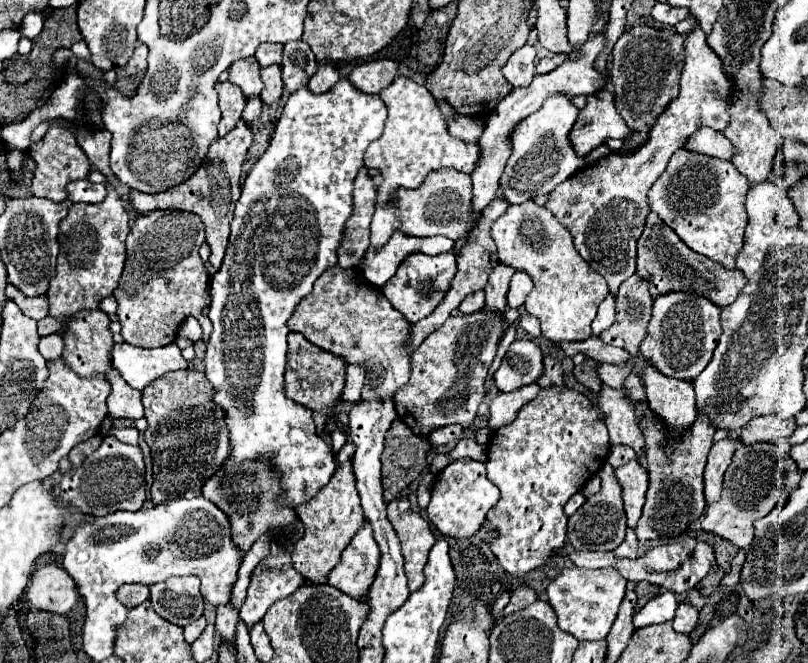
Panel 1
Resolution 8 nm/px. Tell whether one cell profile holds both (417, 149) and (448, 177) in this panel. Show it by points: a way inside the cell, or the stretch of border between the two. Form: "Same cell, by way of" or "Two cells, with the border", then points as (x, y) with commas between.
Two cells, with the border (391, 199), (393, 198), (393, 193), (399, 187), (419, 188), (431, 171), (439, 171), (439, 169), (450, 167), (455, 168), (461, 173), (471, 174)

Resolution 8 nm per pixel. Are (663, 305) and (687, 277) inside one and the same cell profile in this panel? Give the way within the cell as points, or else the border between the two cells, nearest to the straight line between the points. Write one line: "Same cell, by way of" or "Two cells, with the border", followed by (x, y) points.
Two cells, with the border (653, 299), (670, 292), (688, 293), (689, 295), (703, 296), (721, 309)

